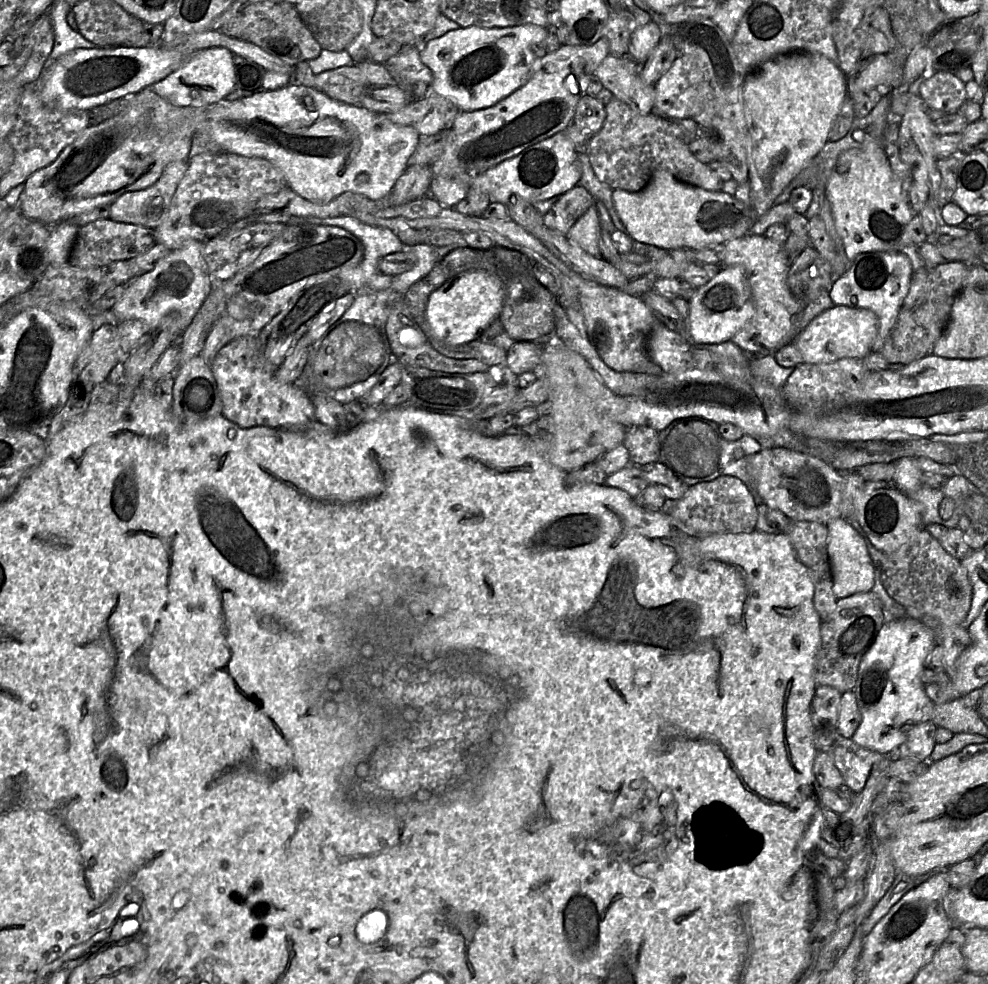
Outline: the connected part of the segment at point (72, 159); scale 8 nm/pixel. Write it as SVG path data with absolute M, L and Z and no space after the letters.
M151 88L133 95L125 110L87 127L53 163L26 180L17 206L26 218L51 227L97 206L110 206L124 193L154 185L171 162L188 163L192 137L209 106L175 106Z

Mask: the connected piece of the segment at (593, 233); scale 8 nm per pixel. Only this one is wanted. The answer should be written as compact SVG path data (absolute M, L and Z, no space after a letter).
M594 203L574 223L566 237L594 257L601 257L599 247L600 220Z

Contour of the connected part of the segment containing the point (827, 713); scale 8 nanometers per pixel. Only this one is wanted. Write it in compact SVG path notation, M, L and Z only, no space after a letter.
M817 685L811 702L814 744L818 752L832 753L837 741L844 738L838 730L841 693L826 685Z

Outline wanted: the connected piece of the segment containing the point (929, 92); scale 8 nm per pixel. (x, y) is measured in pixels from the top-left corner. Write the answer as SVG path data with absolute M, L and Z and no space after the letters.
M936 72L921 81L918 95L928 107L947 114L957 113L968 99L964 82L948 72Z

